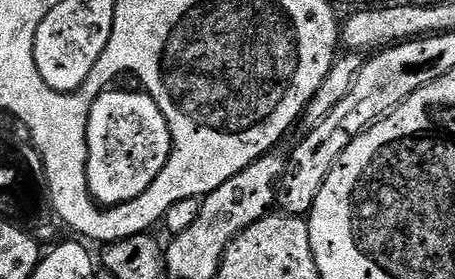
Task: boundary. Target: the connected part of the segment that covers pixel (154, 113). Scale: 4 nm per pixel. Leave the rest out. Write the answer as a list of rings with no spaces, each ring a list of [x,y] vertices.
[[[103,93],[90,107],[86,126],[86,176],[90,195],[103,208],[134,200],[148,189],[167,164],[174,139],[164,113],[145,93]]]

